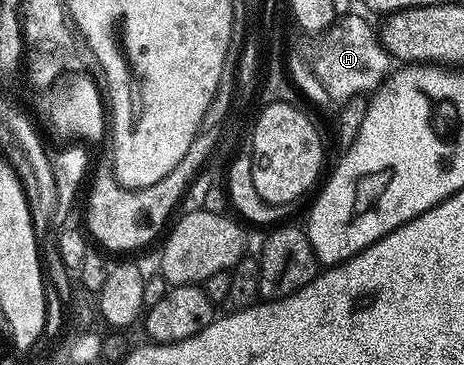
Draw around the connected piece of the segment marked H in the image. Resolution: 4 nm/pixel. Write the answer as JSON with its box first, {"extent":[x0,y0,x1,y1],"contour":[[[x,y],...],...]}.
{"extent":[288,16,392,107],"contour":[[[339,16],[329,29],[317,34],[316,39],[307,41],[310,42],[300,46],[294,58],[289,58],[288,73],[294,85],[318,105],[326,105],[331,101],[334,107],[341,107],[354,97],[373,94],[392,72],[392,58],[382,45],[379,30],[375,26],[373,29],[362,17]]]}

